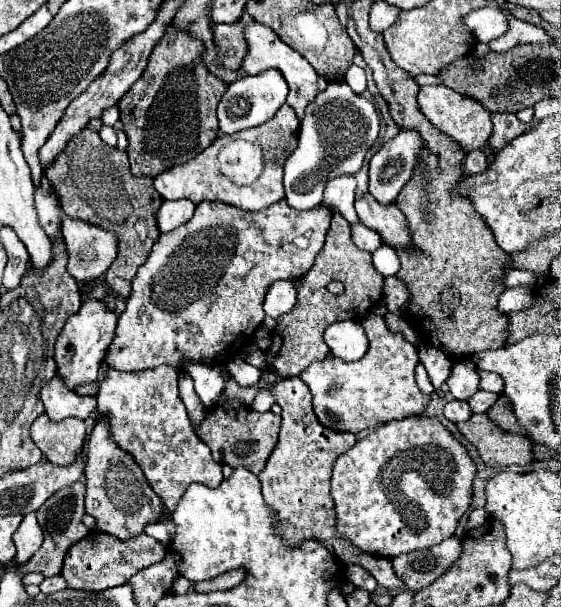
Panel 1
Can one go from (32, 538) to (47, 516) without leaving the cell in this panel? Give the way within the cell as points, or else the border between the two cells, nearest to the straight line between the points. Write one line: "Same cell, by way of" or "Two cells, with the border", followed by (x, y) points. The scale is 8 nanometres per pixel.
Two cells, with the border (19, 565), (27, 563), (43, 543), (43, 531), (38, 523), (35, 512)

